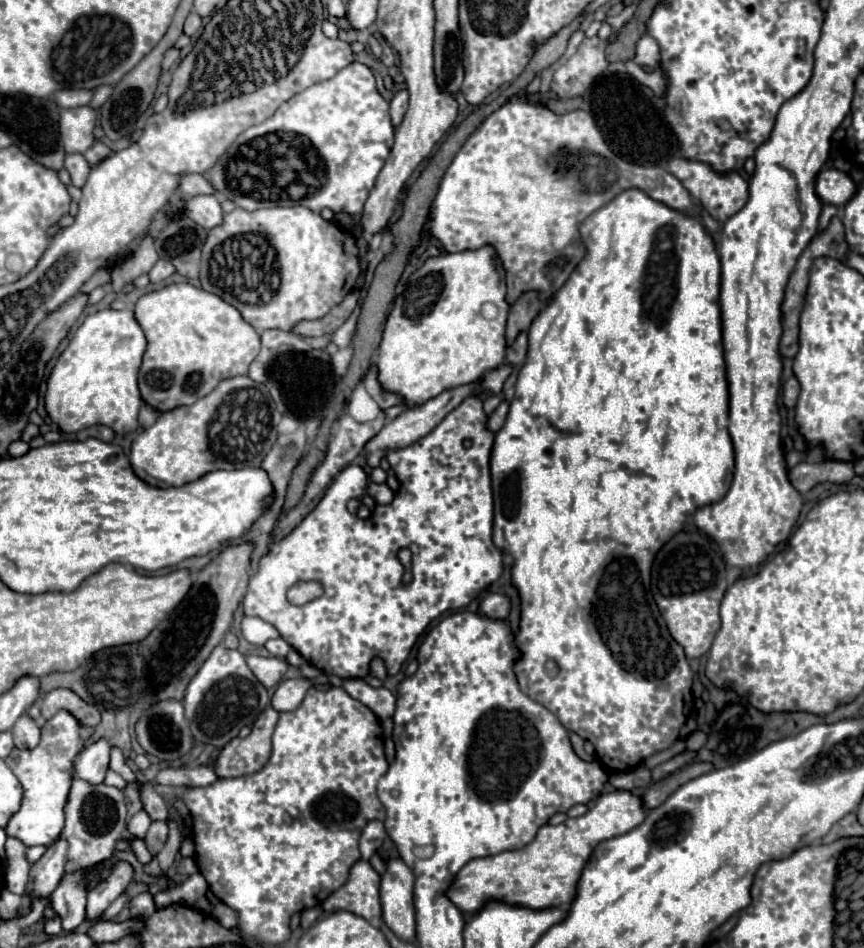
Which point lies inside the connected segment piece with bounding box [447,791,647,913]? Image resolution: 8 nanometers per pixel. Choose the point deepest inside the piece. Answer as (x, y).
(543, 874)

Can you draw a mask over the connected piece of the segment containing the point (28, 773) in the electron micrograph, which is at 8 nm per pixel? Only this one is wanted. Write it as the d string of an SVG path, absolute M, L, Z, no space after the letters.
M57 711L41 727L41 741L35 749L13 749L5 763L15 773L23 785L23 803L17 815L11 817L5 827L9 837L17 837L27 847L31 845L51 845L59 839L65 825L65 803L73 777L73 759L85 747L85 737L81 735L81 723L69 711Z

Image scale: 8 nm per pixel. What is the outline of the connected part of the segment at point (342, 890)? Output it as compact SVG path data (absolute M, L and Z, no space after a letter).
M357 861L351 867L349 881L331 893L323 901L325 911L351 911L367 921L381 917L381 903L379 903L379 873L367 863Z

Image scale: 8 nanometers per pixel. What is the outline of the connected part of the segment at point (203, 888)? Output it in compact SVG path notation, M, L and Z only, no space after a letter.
M193 873L183 885L169 889L169 891L159 891L155 895L155 903L157 907L167 907L169 903L185 903L185 905L193 905L201 895L207 893L207 883L205 877L201 873Z

